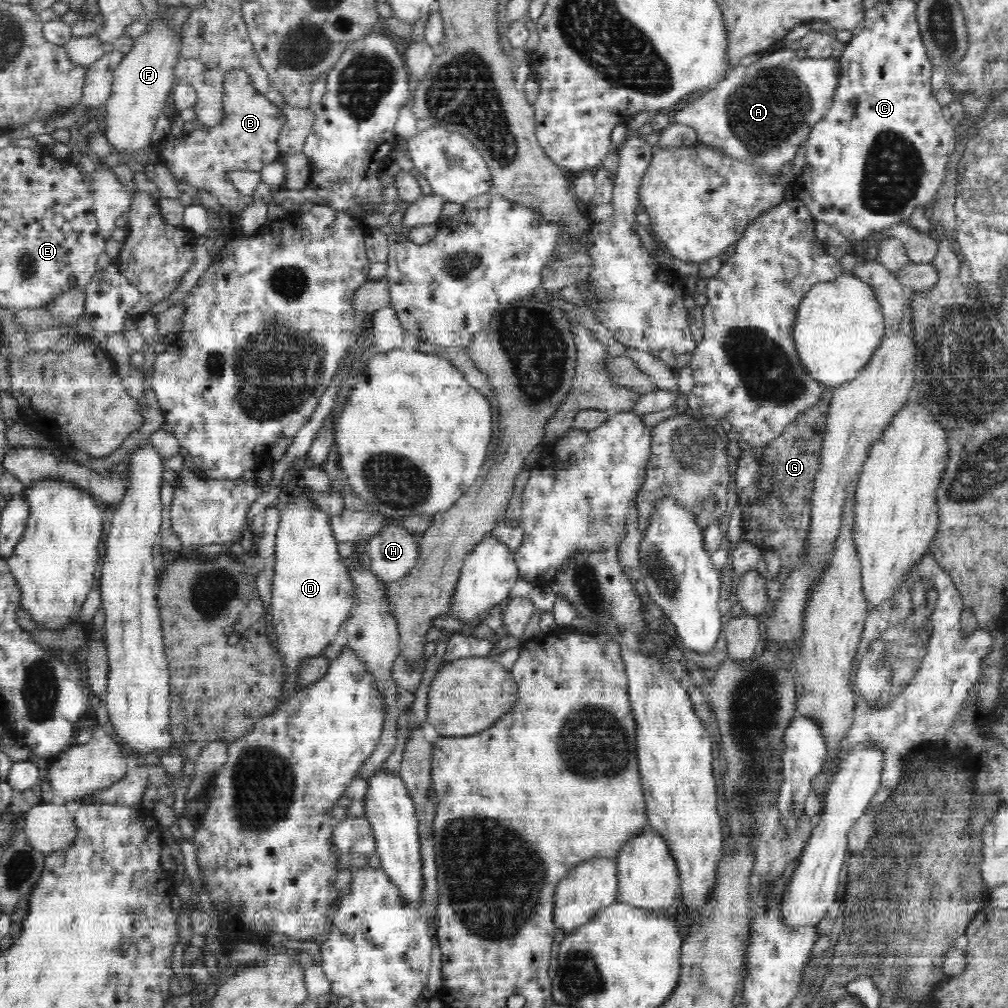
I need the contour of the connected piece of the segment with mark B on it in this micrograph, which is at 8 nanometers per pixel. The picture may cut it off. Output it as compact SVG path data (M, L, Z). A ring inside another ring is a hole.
M239 69L226 72L222 96L222 110L224 110L224 90L228 90L228 116L224 118L222 126L204 126L199 120L194 120L194 130L184 142L164 142L156 145L160 158L164 158L166 167L177 181L184 181L189 185L204 188L212 193L223 209L230 213L233 219L239 216L248 206L252 206L252 198L238 193L236 187L227 179L227 172L231 170L259 171L265 164L273 162L280 156L279 134L285 126L286 114L273 105L264 95L260 95L252 87L247 73ZM164 145L164 150L159 146Z

